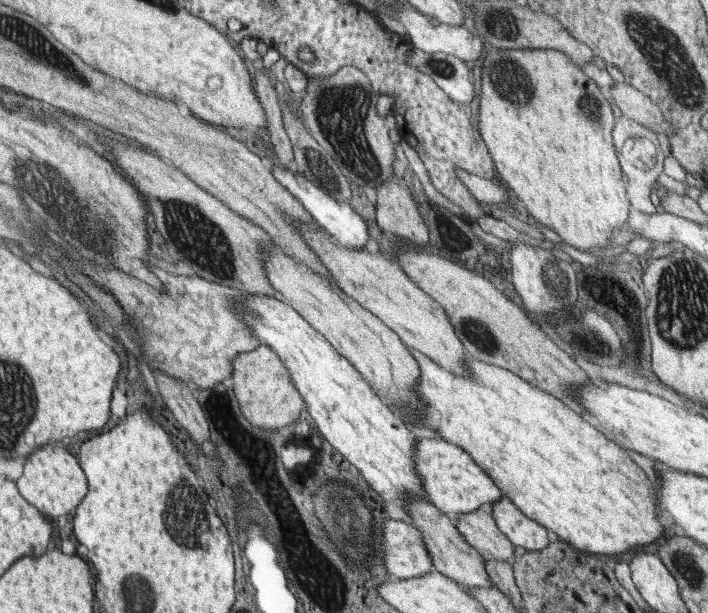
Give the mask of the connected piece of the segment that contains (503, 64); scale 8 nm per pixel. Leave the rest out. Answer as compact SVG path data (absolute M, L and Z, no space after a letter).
M488 47L484 56L484 65L481 68L482 90L480 94L479 114L477 115L478 128L482 140L488 145L489 152L496 164L496 174L503 185L515 196L520 198L530 212L535 224L541 224L554 231L566 245L576 250L590 253L599 249L611 248L610 240L621 229L624 229L629 220L632 206L627 197L626 184L622 180L623 172L616 157L614 143L612 143L612 128L616 123L614 113L608 102L608 95L594 80L585 74L584 69L574 64L568 53L546 48L520 48L516 50Z

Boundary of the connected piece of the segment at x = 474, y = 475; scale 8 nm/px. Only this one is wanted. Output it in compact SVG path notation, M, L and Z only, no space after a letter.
M440 436L422 439L414 448L414 468L421 476L426 500L444 513L468 514L480 509L482 504L498 500L502 489L492 484L492 479L465 449L450 443Z

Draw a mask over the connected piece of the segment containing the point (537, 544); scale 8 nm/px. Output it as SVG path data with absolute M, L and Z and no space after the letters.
M503 496L494 506L492 513L497 527L508 537L514 546L523 546L526 550L542 550L549 546L554 536L545 525L527 517L510 497Z

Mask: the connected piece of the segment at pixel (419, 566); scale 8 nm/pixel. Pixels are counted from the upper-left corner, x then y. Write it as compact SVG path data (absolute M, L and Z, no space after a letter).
M394 519L382 524L382 563L393 578L418 578L434 569L425 537L414 525Z

